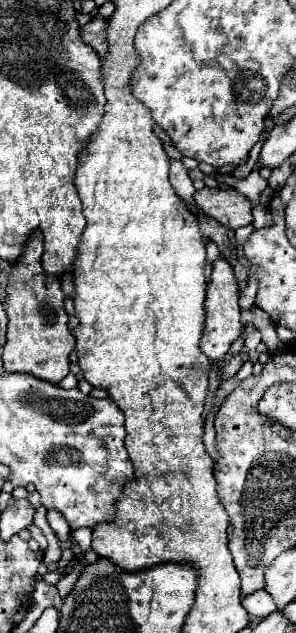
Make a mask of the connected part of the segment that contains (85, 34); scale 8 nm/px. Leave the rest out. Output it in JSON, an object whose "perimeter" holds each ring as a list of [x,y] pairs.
{"perimeter":[[[103,17],[91,19],[87,25],[81,27],[81,39],[91,45],[99,57],[105,57],[107,53],[107,21]]]}

